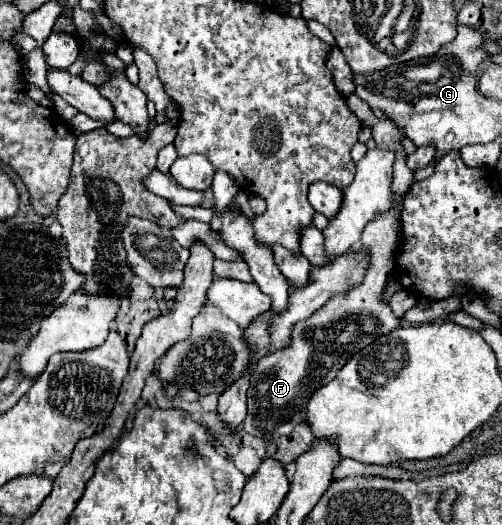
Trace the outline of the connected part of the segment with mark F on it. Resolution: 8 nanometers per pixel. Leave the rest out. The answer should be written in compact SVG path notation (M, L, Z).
M379 118L379 122L373 126L373 140L377 142L377 146L393 148L397 154L395 178L393 178L395 202L389 212L369 222L361 236L363 246L371 248L371 264L363 284L353 288L345 296L337 296L329 300L323 308L319 308L313 316L309 316L309 320L301 320L291 332L289 346L279 348L277 352L269 352L257 362L255 374L251 376L251 386L247 390L247 418L243 420L243 428L249 434L261 436L265 440L291 434L293 428L305 420L305 400L309 400L313 390L333 380L333 376L337 376L337 370L341 370L353 354L369 346L381 332L389 334L391 330L399 328L401 322L393 316L391 308L381 302L379 296L387 284L387 274L393 270L395 264L393 260L397 252L399 202L403 194L409 190L413 180L413 172L405 164L403 146L399 144L401 136L403 132L389 118Z

